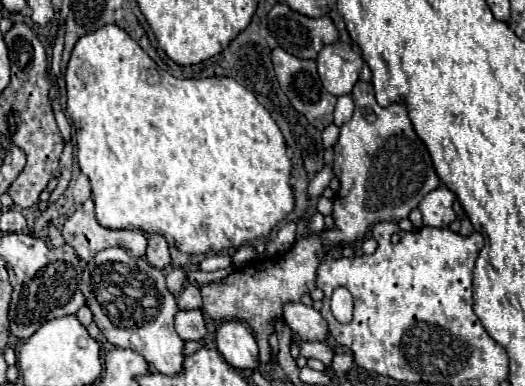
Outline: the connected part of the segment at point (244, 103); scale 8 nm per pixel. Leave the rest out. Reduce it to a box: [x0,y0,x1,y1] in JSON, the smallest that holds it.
[66,24,294,254]

